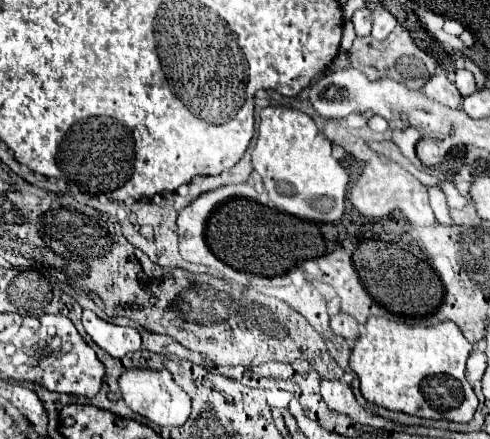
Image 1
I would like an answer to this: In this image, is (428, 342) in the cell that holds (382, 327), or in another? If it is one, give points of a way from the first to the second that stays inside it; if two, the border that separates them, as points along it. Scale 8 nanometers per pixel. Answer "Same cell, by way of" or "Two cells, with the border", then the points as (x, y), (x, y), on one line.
Same cell, by way of (428, 340)

